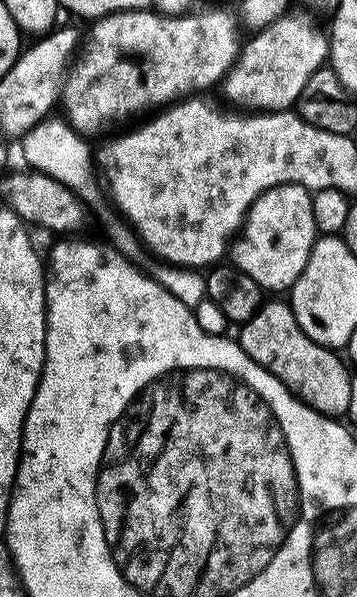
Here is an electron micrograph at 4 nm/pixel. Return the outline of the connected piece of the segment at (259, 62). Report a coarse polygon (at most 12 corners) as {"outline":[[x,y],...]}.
{"outline":[[282,16],[223,78],[253,112],[285,112],[326,65],[329,40]]}

